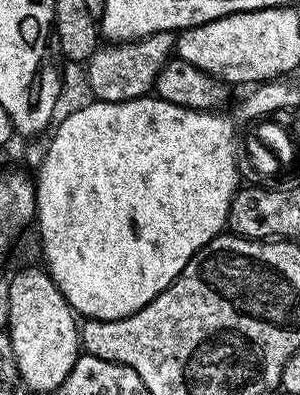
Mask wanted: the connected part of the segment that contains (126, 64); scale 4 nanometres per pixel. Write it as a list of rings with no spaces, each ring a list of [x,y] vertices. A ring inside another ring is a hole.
[[[152,33],[135,41],[109,43],[97,50],[87,62],[89,89],[99,101],[130,101],[154,92],[162,65],[175,49],[173,33]]]

